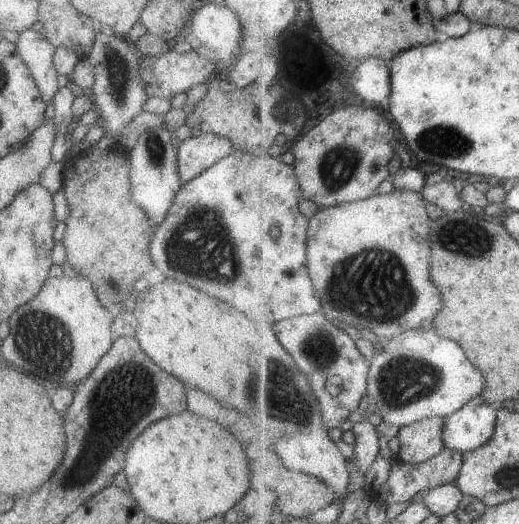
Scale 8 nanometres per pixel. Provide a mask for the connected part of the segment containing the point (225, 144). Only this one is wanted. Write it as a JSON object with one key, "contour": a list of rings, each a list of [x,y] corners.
{"contour":[[[200,134],[182,140],[176,149],[177,170],[181,183],[212,167],[217,159],[234,151],[228,139],[212,134]]]}

